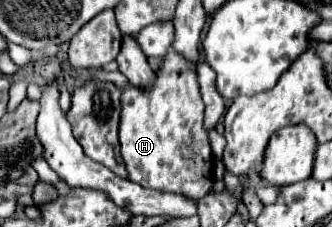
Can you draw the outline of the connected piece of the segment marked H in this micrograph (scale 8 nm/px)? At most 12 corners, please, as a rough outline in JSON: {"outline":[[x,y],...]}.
{"outline":[[173,49],[153,89],[127,85],[121,157],[133,183],[213,191],[197,75]]}

